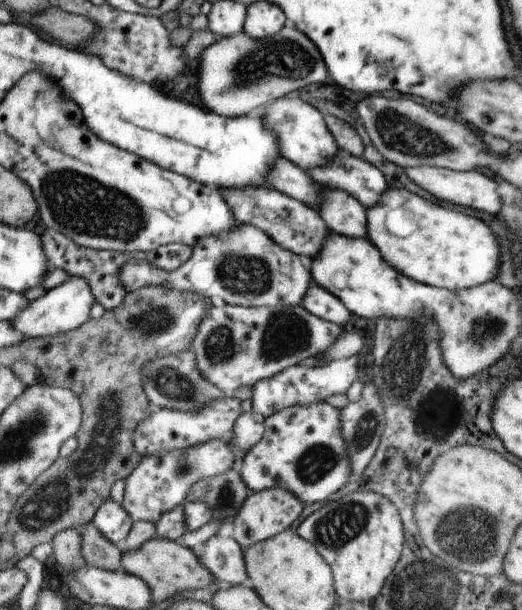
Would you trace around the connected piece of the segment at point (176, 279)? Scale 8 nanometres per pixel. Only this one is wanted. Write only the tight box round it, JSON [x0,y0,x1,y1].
[120,222,314,307]

